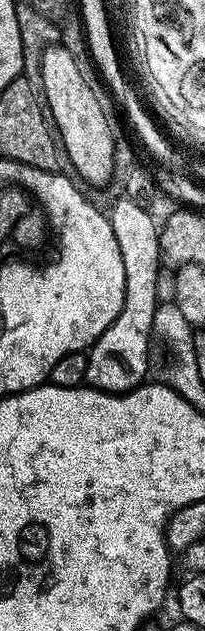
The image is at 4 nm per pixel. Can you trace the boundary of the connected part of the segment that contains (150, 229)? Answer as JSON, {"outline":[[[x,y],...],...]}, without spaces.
{"outline":[[[123,198],[113,202],[108,216],[124,264],[125,297],[121,313],[94,341],[87,352],[85,384],[106,393],[126,393],[145,382],[153,338],[153,315],[159,304],[156,295],[156,275],[162,266],[159,232],[150,220],[147,208]]]}

